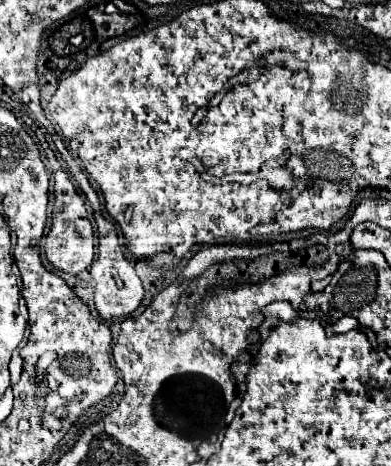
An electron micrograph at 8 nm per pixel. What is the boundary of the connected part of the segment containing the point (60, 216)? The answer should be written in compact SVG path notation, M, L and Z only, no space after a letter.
M40 129L36 130L36 136L39 138L42 148L46 152L46 158L51 164L53 171L53 179L55 179L55 205L53 205L53 213L51 213L51 231L45 237L45 255L49 259L49 263L69 275L79 275L81 271L85 271L87 267L91 267L93 263L93 255L95 255L95 245L93 245L93 227L91 221L87 217L85 211L85 201L83 197L77 193L77 189L73 187L67 171L63 171L61 163L57 161L55 153L50 149L46 142L45 135Z

